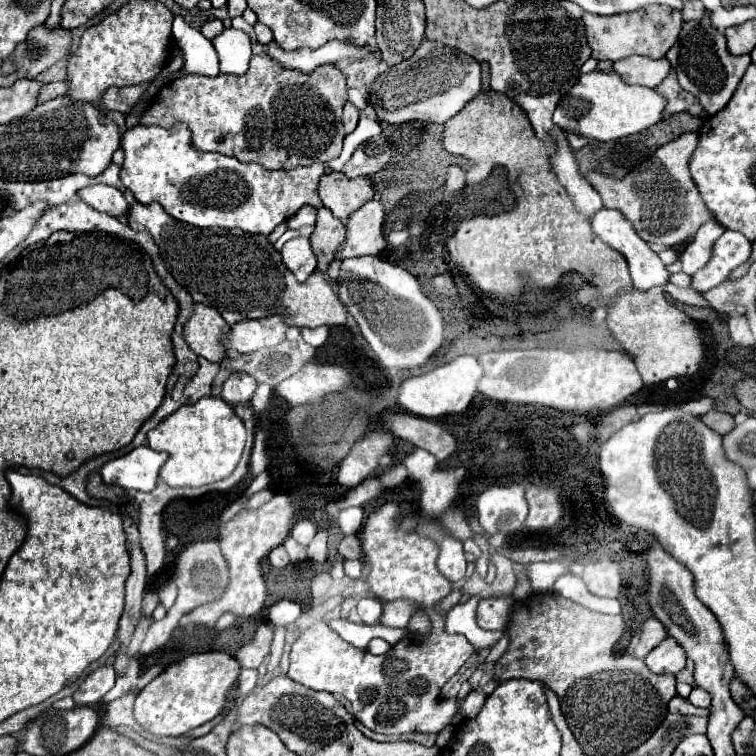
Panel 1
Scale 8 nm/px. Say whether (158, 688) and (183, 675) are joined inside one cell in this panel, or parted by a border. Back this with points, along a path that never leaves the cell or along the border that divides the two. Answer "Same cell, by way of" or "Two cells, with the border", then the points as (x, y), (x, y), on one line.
Same cell, by way of (171, 685)

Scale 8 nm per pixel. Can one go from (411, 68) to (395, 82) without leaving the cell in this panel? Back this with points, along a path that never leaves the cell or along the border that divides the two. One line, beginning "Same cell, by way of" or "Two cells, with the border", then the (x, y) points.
Same cell, by way of (405, 78)

